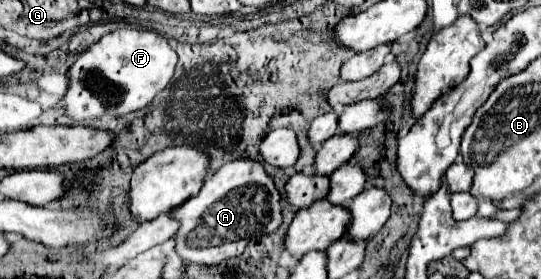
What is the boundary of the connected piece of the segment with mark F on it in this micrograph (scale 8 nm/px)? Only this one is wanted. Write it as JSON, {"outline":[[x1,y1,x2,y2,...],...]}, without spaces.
{"outline":[[120,29,104,35,100,41,90,45,80,57,68,67,68,91,64,95,64,113,74,123,100,119,100,117,122,117,132,111,144,109,172,79,178,55,170,47,168,39,154,31,138,31,138,29]]}

